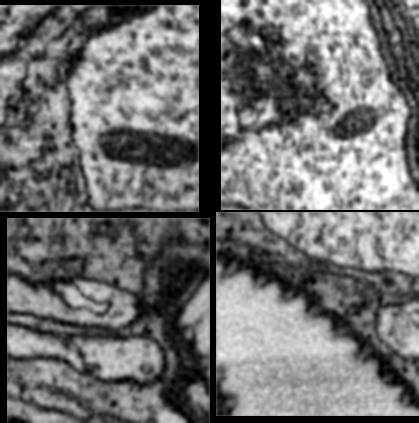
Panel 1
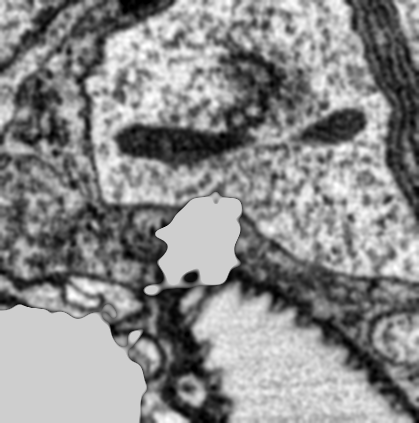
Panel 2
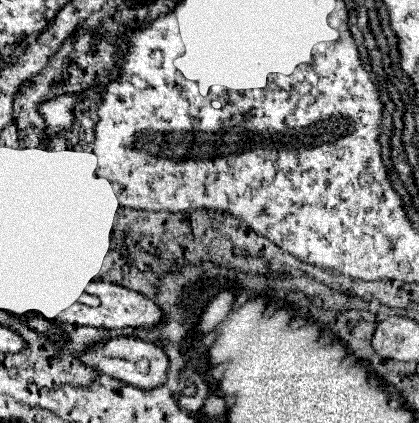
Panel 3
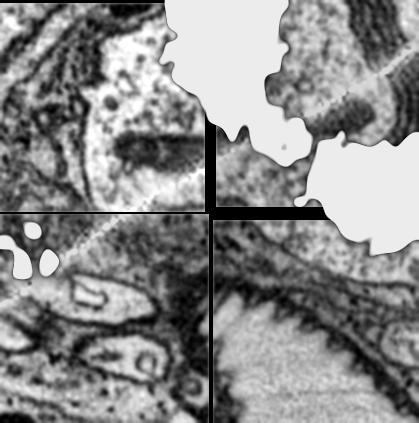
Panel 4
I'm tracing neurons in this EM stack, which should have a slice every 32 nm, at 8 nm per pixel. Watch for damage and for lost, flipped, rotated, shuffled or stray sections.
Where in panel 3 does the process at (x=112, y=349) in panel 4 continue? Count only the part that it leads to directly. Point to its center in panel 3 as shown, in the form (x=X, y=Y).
(x=140, y=364)

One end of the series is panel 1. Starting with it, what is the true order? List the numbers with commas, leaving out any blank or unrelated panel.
1, 2, 4, 3

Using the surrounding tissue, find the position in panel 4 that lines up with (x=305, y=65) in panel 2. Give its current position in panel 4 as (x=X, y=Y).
(x=306, y=63)

